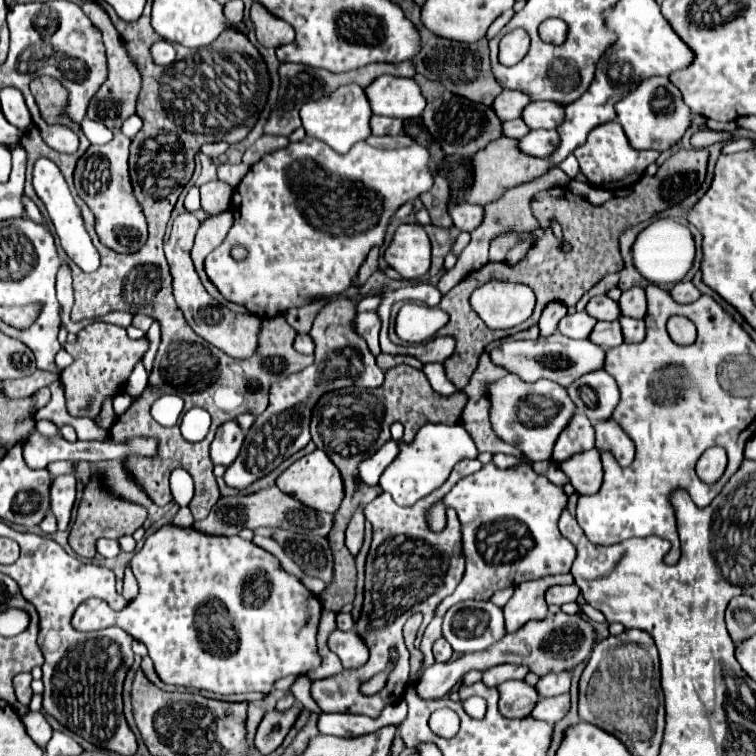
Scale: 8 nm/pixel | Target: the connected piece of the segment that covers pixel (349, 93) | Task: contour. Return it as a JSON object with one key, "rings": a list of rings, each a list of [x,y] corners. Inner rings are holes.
{"rings":[[[358,84],[340,86],[330,98],[306,102],[300,108],[300,112],[302,112],[302,126],[306,128],[306,134],[326,142],[330,148],[338,150],[340,154],[346,154],[356,142],[362,142],[372,134],[372,130],[370,130],[370,118],[372,118],[370,102],[366,98],[364,88]]]}

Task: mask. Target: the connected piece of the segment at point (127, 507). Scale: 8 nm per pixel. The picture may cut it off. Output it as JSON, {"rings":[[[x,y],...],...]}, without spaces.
{"rings":[[[92,480],[90,486],[84,490],[82,504],[78,508],[78,518],[74,522],[74,528],[70,530],[70,546],[78,556],[94,556],[96,554],[96,540],[100,538],[112,538],[118,540],[126,534],[134,534],[136,528],[140,528],[146,521],[148,513],[141,506],[134,506],[126,500],[112,498],[100,484],[100,480]]]}

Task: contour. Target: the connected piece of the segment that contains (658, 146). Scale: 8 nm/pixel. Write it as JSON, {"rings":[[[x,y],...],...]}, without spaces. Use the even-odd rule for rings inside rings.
{"rings":[[[664,76],[648,78],[648,82],[640,82],[630,94],[626,94],[620,102],[616,102],[618,120],[636,150],[658,150],[666,152],[672,144],[676,144],[682,134],[688,130],[692,120],[692,110],[682,102],[680,90]]]}

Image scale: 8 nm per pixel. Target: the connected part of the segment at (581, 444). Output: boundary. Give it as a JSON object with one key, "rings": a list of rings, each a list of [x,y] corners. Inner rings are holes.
{"rings":[[[580,412],[572,418],[572,422],[560,434],[560,438],[554,446],[552,460],[560,464],[560,462],[566,462],[566,458],[572,458],[574,454],[580,454],[580,452],[586,452],[592,448],[594,448],[594,426]]]}

